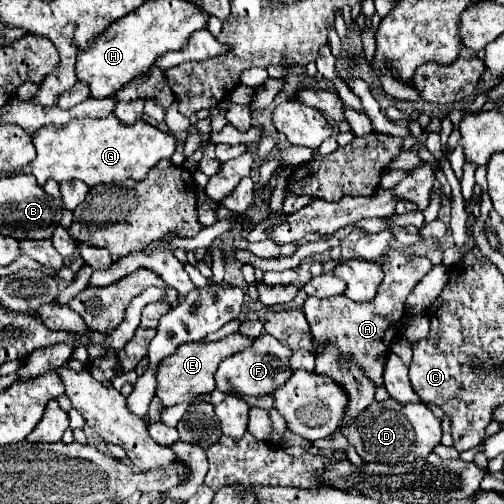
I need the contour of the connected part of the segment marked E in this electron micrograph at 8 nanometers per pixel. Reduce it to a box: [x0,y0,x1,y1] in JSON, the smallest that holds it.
[156,332,254,406]

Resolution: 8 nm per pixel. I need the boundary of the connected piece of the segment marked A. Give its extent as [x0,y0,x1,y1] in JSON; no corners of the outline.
[304,250,432,386]

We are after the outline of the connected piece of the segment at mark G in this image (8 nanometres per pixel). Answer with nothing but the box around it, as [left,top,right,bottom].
[22,116,176,186]

